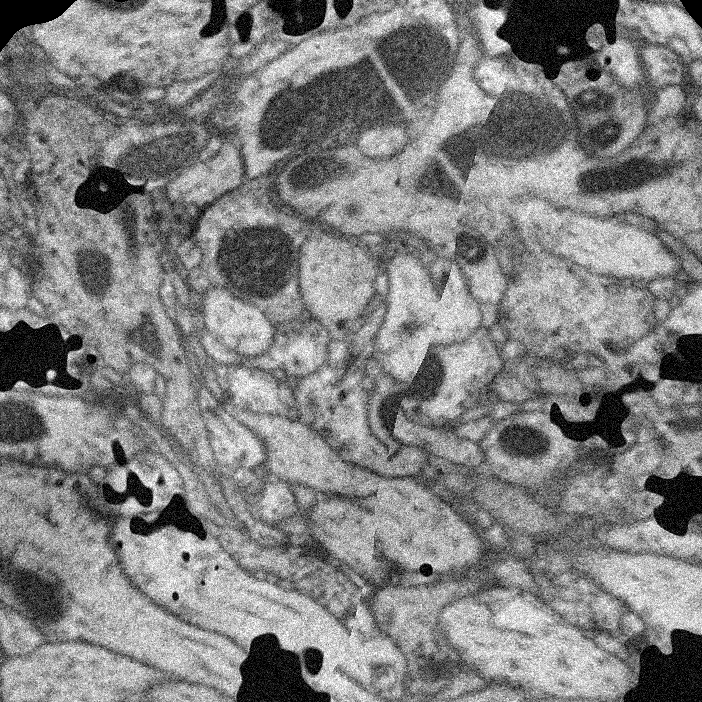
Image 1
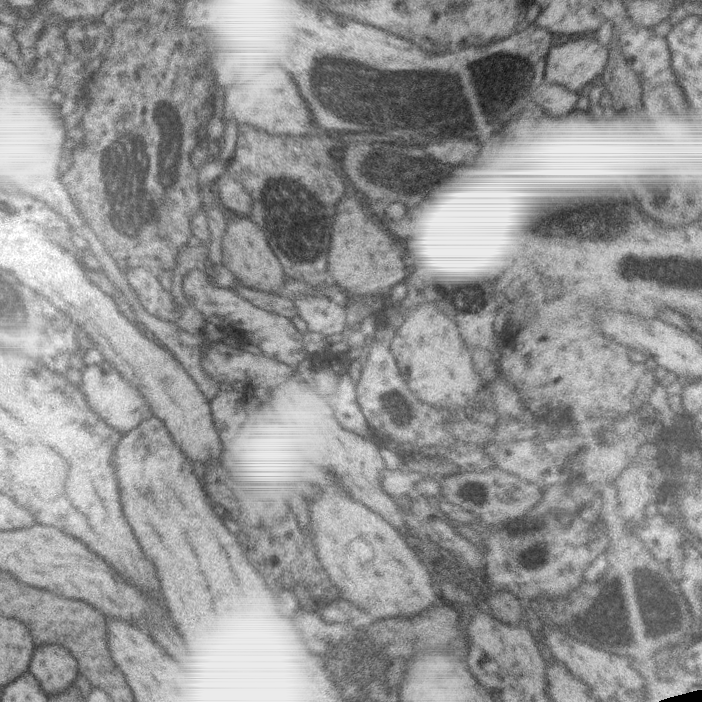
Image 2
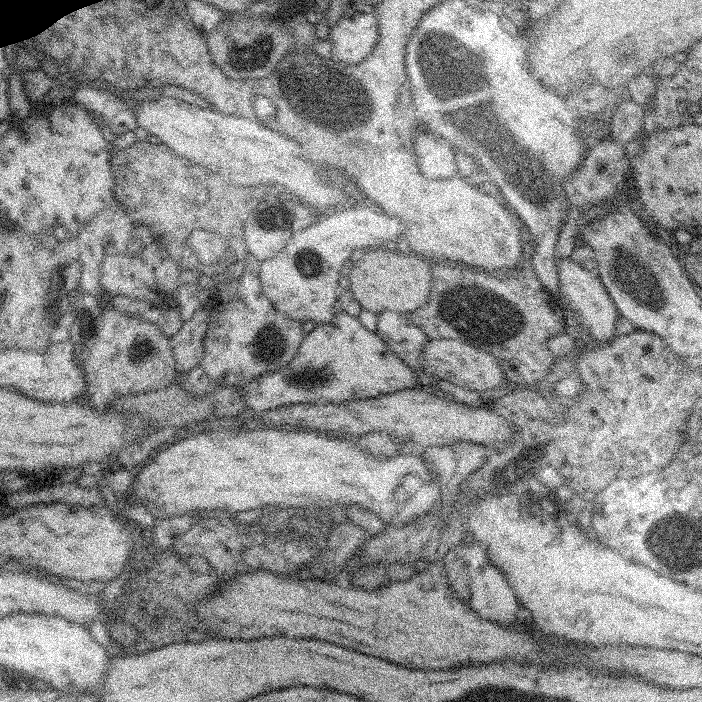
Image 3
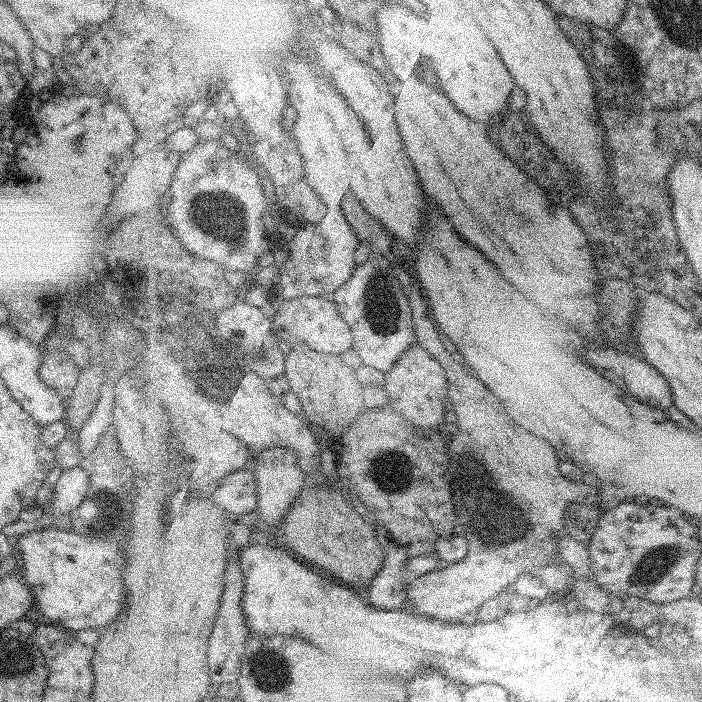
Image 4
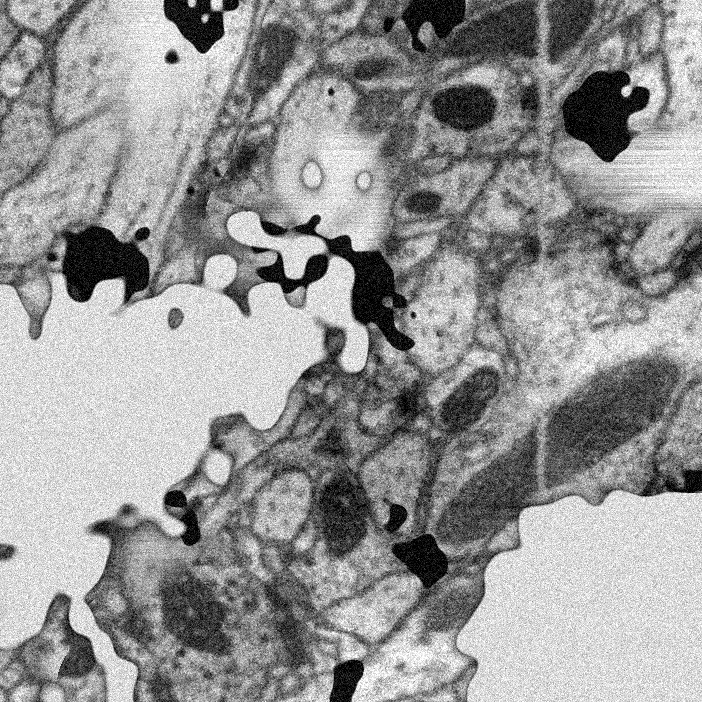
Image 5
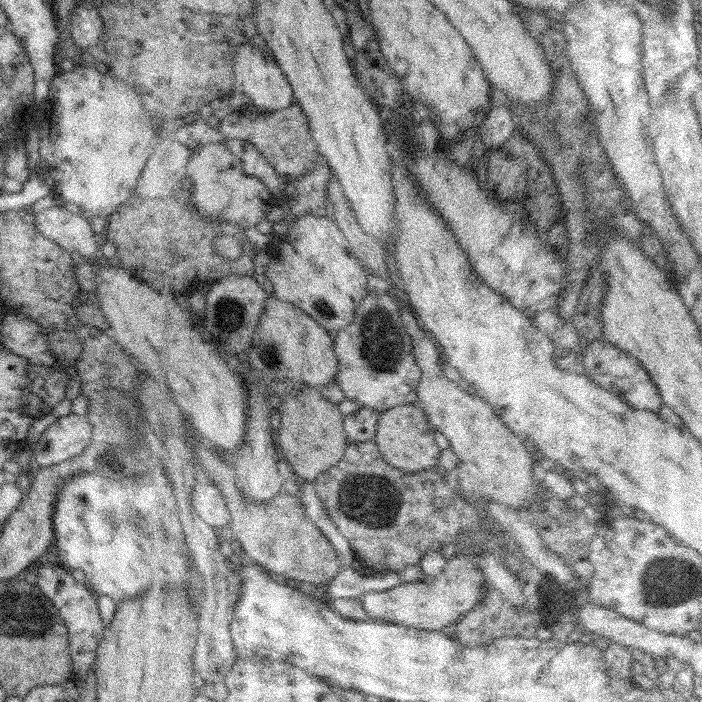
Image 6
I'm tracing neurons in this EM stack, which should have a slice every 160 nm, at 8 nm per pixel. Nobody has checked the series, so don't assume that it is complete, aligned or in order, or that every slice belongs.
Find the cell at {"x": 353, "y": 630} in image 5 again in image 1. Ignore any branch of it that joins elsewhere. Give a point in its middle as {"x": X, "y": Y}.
{"x": 203, "y": 183}

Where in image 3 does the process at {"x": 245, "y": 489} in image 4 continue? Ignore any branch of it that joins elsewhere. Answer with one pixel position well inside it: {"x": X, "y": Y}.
{"x": 436, "y": 159}

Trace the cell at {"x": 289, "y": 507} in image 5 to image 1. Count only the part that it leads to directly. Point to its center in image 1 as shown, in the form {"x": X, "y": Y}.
{"x": 232, "y": 324}

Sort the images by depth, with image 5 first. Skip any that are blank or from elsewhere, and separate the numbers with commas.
5, 2, 1, 3, 6, 4

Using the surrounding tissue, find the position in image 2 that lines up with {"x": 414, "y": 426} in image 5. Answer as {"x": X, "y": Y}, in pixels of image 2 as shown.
{"x": 394, "y": 278}

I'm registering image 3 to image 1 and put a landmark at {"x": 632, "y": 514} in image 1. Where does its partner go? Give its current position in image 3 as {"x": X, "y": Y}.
{"x": 28, "y": 367}

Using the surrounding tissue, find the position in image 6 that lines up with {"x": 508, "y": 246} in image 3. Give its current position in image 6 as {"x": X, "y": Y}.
{"x": 301, "y": 556}

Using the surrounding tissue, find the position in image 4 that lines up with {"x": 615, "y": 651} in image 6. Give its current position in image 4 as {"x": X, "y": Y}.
{"x": 608, "y": 614}

